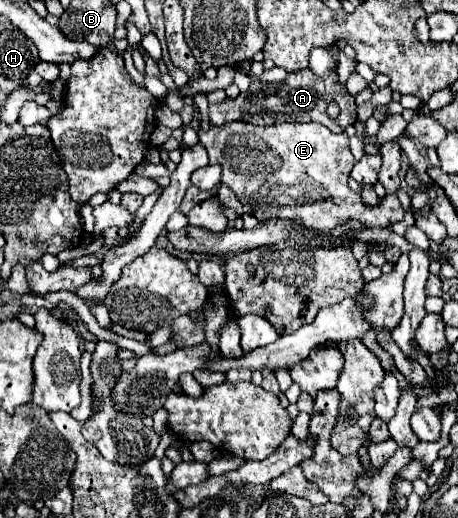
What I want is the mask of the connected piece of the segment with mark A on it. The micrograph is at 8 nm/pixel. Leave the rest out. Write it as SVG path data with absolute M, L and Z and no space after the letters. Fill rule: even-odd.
M308 68L302 72L290 74L284 82L268 84L262 80L252 80L250 88L242 92L238 98L226 98L220 104L210 104L210 122L216 126L222 126L226 122L234 120L246 120L254 122L258 126L268 126L270 122L322 122L328 126L332 132L344 132L348 124L356 122L356 104L354 98L346 92L342 84L338 84L336 72L332 72L328 78L318 78L314 76ZM334 100L340 104L342 112L336 120L330 120L326 116L326 104Z

